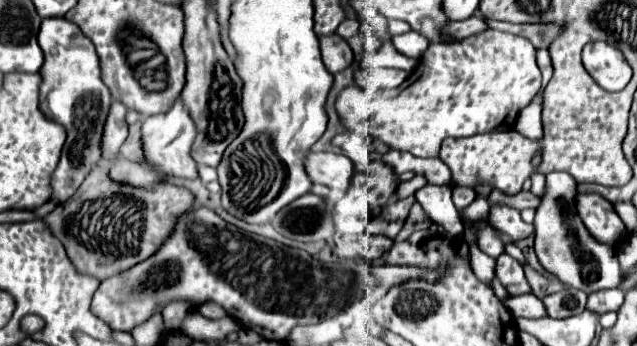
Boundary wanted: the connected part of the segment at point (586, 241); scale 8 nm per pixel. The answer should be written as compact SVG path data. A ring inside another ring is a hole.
M551 172L547 174L547 192L541 198L541 206L535 212L535 254L541 262L541 266L557 276L565 286L583 290L585 294L593 294L599 290L607 290L607 288L617 288L617 284L621 284L621 266L617 264L617 254L613 248L605 246L605 244L597 244L593 240L593 236L587 232L585 224L581 222L581 218L575 212L575 180L573 176L565 174L565 172Z

